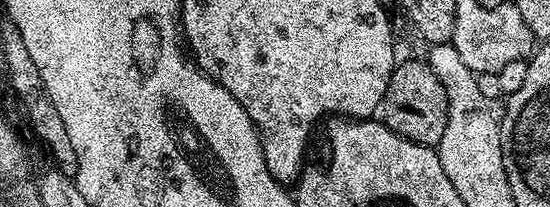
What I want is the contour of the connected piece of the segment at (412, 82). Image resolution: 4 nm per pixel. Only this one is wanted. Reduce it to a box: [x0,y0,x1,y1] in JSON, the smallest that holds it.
[378,60,447,147]

